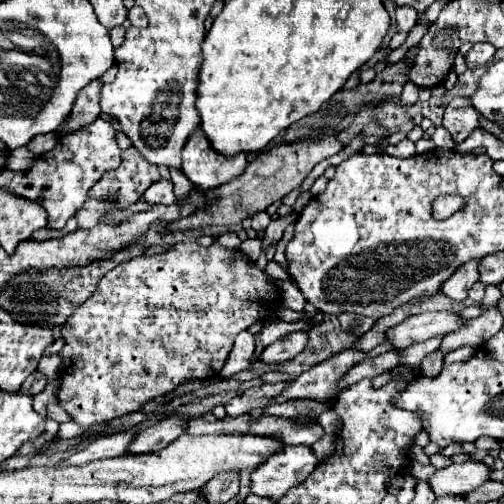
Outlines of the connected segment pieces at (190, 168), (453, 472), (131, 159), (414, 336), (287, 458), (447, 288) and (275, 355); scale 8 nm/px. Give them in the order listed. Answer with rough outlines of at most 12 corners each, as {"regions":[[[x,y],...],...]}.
{"regions":[[[200,128],[182,150],[182,172],[200,192],[246,170],[246,154],[212,150]],[[482,462],[436,470],[428,484],[436,496],[466,494],[484,484]],[[122,152],[122,164],[106,172],[88,192],[114,200],[118,208],[138,202],[158,168],[140,152]],[[422,312],[386,330],[384,342],[404,350],[456,332],[454,312]],[[286,446],[252,470],[250,490],[278,500],[304,482],[318,458]],[[480,260],[466,262],[442,286],[444,296],[456,302],[468,298],[478,282]],[[292,332],[266,346],[264,364],[292,360],[306,348],[308,332]]]}

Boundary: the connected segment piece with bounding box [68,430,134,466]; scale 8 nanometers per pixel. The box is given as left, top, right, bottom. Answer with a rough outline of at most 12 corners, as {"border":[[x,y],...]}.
{"border":[[134,432],[100,436],[68,458],[74,466],[116,458],[126,452]]}

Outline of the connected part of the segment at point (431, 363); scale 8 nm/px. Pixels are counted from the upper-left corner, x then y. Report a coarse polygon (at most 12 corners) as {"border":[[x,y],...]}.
{"border":[[436,350],[424,357],[420,370],[424,376],[436,377],[444,355]]}

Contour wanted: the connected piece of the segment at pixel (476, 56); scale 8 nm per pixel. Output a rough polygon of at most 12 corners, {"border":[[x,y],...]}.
{"border":[[474,44],[466,56],[470,68],[486,66],[494,58],[492,44]]}

